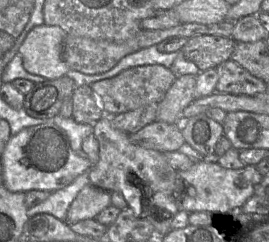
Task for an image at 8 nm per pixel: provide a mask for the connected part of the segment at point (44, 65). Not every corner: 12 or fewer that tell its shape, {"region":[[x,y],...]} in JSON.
{"region":[[34,27],[18,50],[25,70],[48,80],[65,76],[67,35]]}

